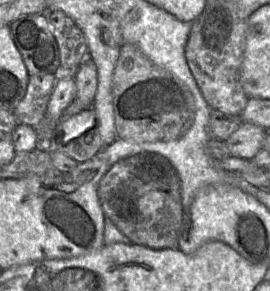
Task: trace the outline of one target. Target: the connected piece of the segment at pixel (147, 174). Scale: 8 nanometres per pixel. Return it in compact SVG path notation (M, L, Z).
M138 153L121 159L103 175L98 185L101 208L132 243L152 249L178 248L183 224L180 179L163 155Z

